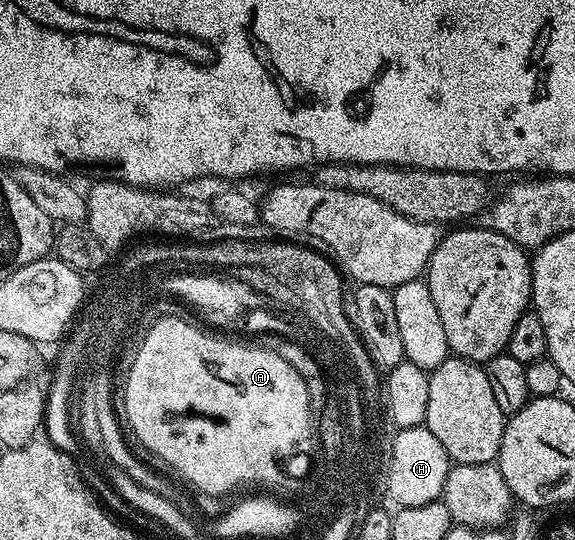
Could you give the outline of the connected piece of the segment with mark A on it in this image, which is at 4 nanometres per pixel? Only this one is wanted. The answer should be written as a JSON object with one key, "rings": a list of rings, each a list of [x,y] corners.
{"rings":[[[167,314],[164,317],[166,324],[159,325],[159,328],[155,330],[153,336],[149,336],[145,342],[143,342],[143,347],[141,350],[141,356],[135,357],[135,366],[133,368],[133,380],[128,380],[127,382],[127,392],[123,396],[123,402],[125,402],[125,412],[129,415],[129,424],[133,427],[133,432],[137,435],[137,440],[150,452],[153,456],[158,456],[165,464],[170,464],[183,479],[189,484],[194,484],[201,492],[206,492],[209,496],[221,496],[224,492],[229,492],[232,488],[237,488],[240,484],[253,484],[261,485],[265,480],[277,480],[277,468],[273,468],[273,452],[289,452],[291,450],[296,450],[296,448],[301,448],[307,443],[307,438],[309,436],[309,416],[305,412],[305,393],[307,392],[307,386],[304,384],[304,378],[302,378],[299,373],[297,373],[285,360],[277,360],[277,356],[269,356],[269,352],[260,352],[255,346],[247,346],[243,342],[238,342],[237,344],[233,340],[225,340],[220,335],[215,337],[213,340],[207,339],[207,334],[200,327],[197,328],[193,324],[188,324],[185,320],[180,320],[179,317],[173,314]]]}

